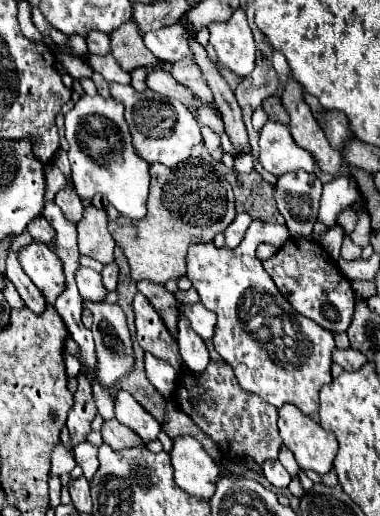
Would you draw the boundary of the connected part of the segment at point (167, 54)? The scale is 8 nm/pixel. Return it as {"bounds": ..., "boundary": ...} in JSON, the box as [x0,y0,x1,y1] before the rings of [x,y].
{"bounds":[143,23,193,61],"boundary":[[[175,23],[175,25],[169,25],[169,27],[163,27],[159,31],[149,31],[143,35],[143,41],[145,41],[145,47],[155,55],[159,57],[161,61],[179,61],[183,59],[183,55],[191,57],[193,59],[193,53],[187,45],[187,33],[183,31],[181,23]]]}

